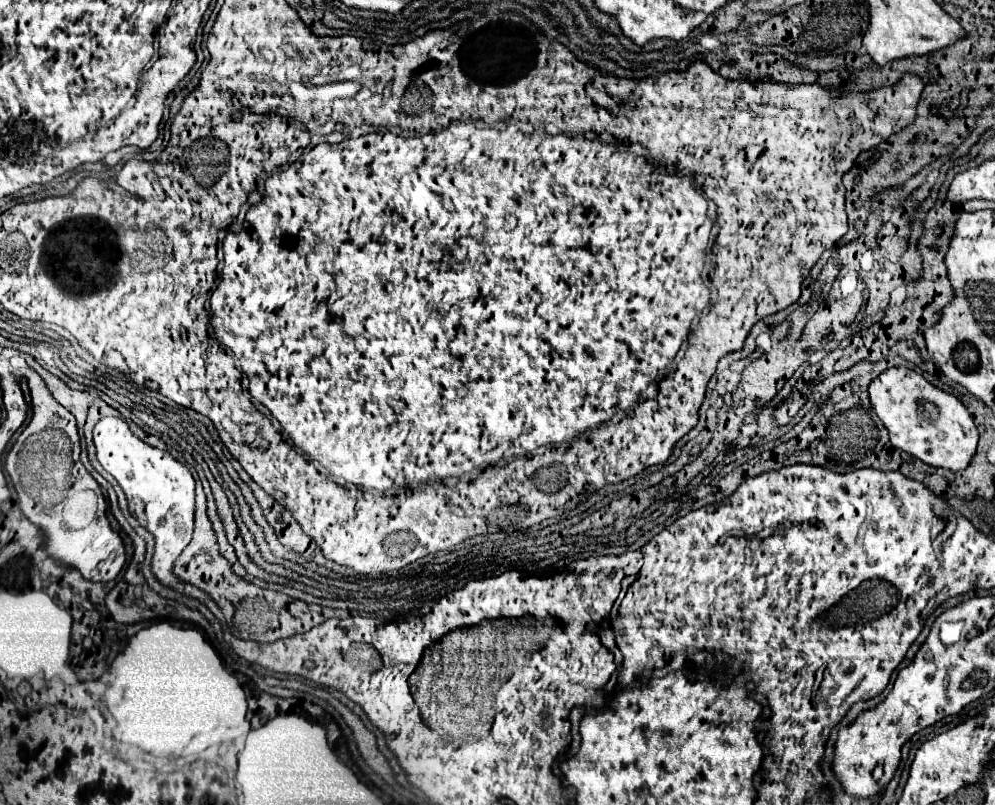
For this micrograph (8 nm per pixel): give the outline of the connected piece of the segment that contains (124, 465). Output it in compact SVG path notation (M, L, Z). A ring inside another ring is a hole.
M103 418L97 422L93 442L97 460L123 488L129 512L155 536L153 558L173 558L177 550L183 552L195 528L195 480L191 472L165 450L141 442L121 418Z

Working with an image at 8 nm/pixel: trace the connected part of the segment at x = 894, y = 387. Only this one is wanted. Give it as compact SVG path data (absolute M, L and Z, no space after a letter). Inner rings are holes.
M889 368L871 380L869 400L895 448L923 458L929 466L949 470L963 470L963 466L969 466L979 434L967 408L953 394L939 390L909 368Z

